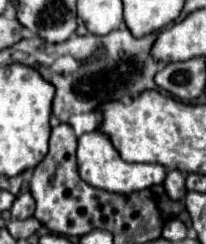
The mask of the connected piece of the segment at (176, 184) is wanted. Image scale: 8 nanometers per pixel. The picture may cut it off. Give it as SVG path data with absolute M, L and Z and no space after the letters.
M167 170L167 176L165 176L165 192L171 200L181 200L185 194L187 194L187 188L185 188L185 174L179 172L179 170Z

